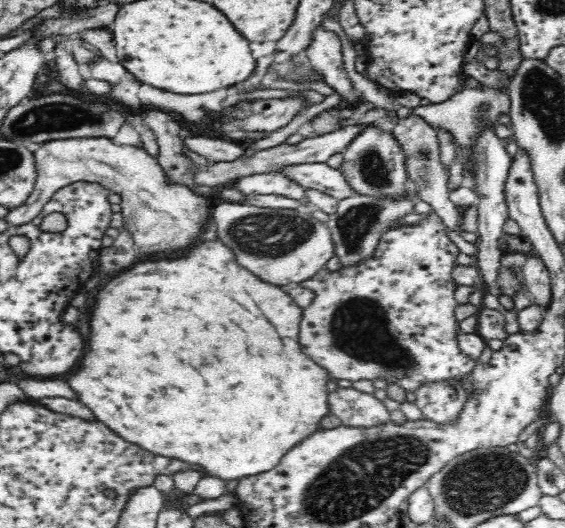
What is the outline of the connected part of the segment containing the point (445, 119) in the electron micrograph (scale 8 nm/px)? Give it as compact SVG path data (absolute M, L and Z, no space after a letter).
M481 83L476 88L463 88L457 92L450 100L441 103L430 103L428 106L417 106L416 108L400 107L396 105L397 121L403 122L407 118L421 118L425 124L435 130L445 130L449 133L450 143L457 149L461 149L465 165L463 165L463 178L469 177L474 180L477 165L477 153L475 146L479 142L482 132L485 130L495 130L495 125L499 124L499 118L502 115L511 114L511 97L509 97L509 85L502 86L501 89L495 89L495 86L489 86Z

